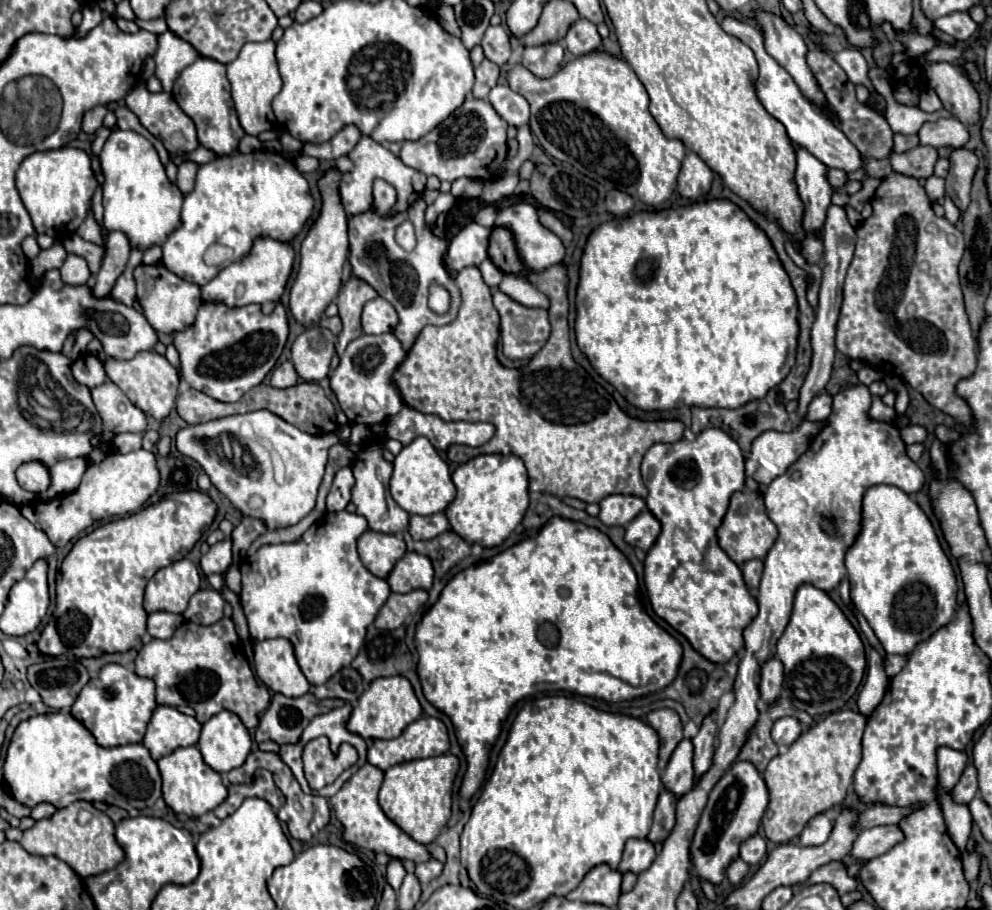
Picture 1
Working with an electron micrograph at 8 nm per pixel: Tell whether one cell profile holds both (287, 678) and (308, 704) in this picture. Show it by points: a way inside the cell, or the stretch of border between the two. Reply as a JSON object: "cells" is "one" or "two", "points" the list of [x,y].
{"cells":"two","points":[[272,693],[283,694],[284,696],[289,696],[290,698],[300,698],[300,696],[304,696],[304,694],[307,694],[309,691],[312,691]]}

